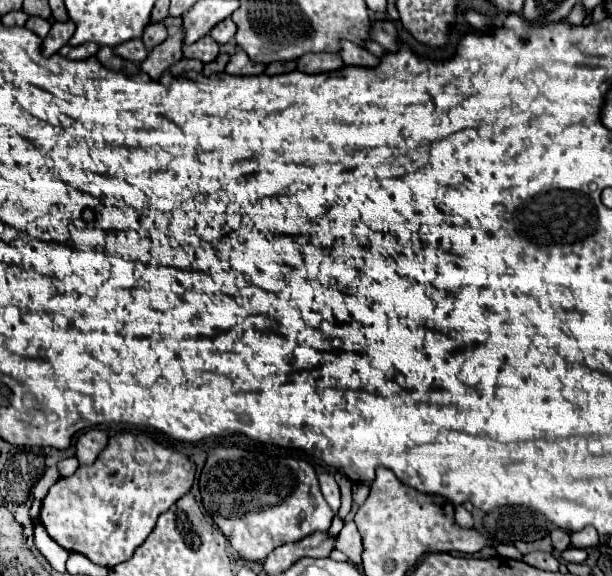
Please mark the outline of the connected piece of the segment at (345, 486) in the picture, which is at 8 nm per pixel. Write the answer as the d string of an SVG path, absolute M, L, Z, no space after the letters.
M341 473L334 474L335 480L340 486L340 494L342 494L342 506L340 506L340 518L344 518L350 508L352 508L352 482Z

